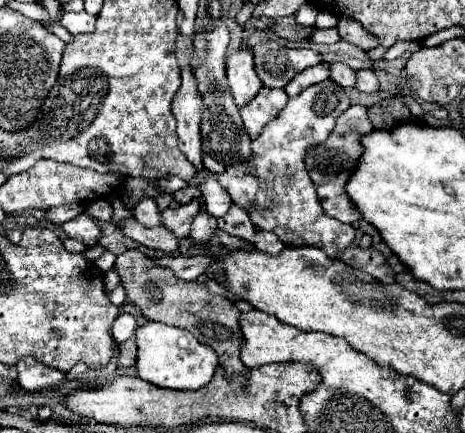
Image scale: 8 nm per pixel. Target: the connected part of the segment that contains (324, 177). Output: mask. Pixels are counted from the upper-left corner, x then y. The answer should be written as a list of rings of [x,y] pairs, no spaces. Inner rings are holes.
[[[351,105],[349,111],[345,111],[337,119],[337,125],[329,133],[329,137],[323,143],[317,143],[315,147],[311,147],[305,155],[305,167],[311,175],[311,181],[317,187],[317,195],[319,195],[319,201],[321,201],[325,213],[343,221],[343,223],[357,223],[361,219],[361,213],[355,207],[355,203],[349,199],[345,185],[351,179],[351,175],[355,173],[355,167],[363,155],[361,139],[373,131],[375,131],[375,127],[369,121],[369,107]]]

